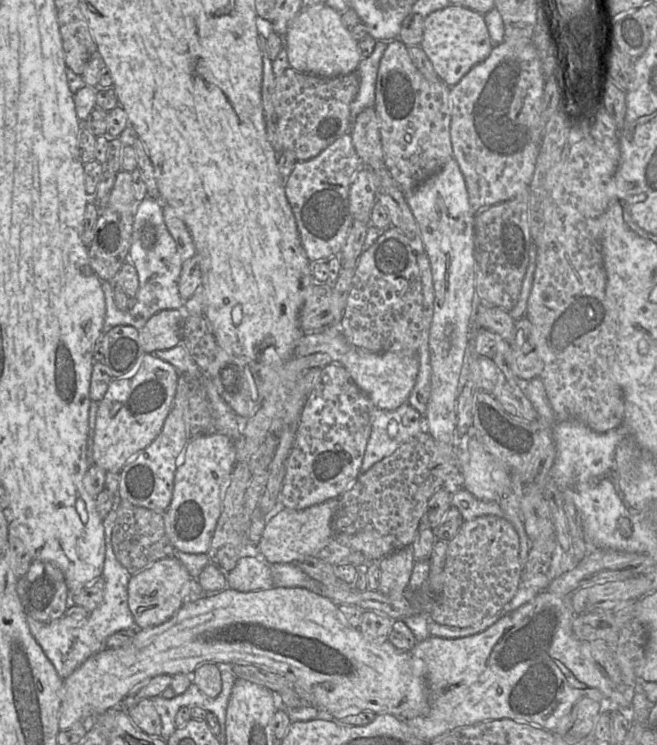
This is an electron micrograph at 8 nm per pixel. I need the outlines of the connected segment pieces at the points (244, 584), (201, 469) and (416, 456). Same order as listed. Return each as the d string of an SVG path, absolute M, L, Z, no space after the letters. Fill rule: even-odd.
M242 557L227 574L227 586L240 592L273 588L271 571L261 557Z
M211 433L190 438L184 458L178 459L171 502L164 511L166 534L176 550L190 554L205 554L222 510L221 485L234 468L236 448L227 435Z
M423 431L412 441L398 447L390 456L361 473L338 498L331 523L333 539L375 562L399 549L411 547L429 499L436 490L442 488L446 476L452 471L461 471L461 446L458 440L454 445L439 443Z

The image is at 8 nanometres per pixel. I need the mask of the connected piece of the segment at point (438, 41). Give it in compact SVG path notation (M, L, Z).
M454 4L424 18L424 33L419 46L440 80L449 87L457 84L471 68L484 61L493 48L483 15Z

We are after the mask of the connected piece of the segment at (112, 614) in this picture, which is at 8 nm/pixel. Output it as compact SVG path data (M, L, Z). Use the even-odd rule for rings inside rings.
M112 509L103 518L105 538L105 560L102 578L105 580L103 600L89 613L86 619L76 620L63 615L51 622L41 622L27 615L27 623L31 634L43 649L45 655L54 665L63 679L73 673L90 656L105 650L107 638L124 629L137 629L133 615L128 606L128 583L130 572L117 560L112 546L112 531L117 518L117 510Z

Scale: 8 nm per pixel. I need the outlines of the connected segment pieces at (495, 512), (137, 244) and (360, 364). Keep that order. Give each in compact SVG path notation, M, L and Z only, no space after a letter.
M465 489L452 494L451 506L460 511L464 521L471 521L482 516L496 516L507 520L508 516L500 507L499 500L480 500Z
M146 197L136 204L129 259L139 278L139 288L135 297L136 303L129 310L118 309L114 300L113 282L101 281L106 301L104 331L118 325L129 325L139 330L154 314L162 310L183 309L186 302L179 294L179 278L184 261L181 259L176 243L165 225L163 204L159 199Z
M351 348L342 357L340 364L348 371L353 382L369 397L374 406L384 410L395 410L407 402L419 371L417 353L414 355L397 352L374 353Z

